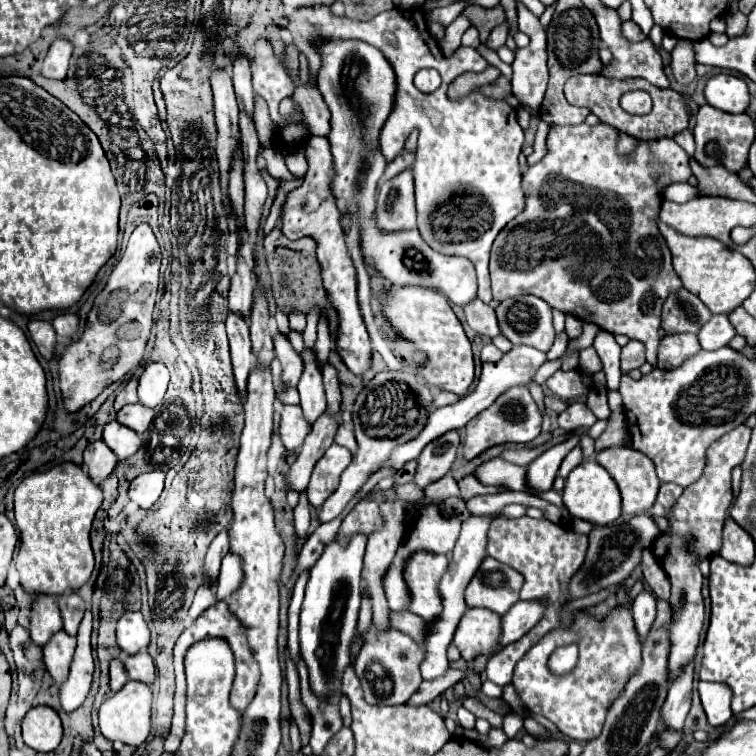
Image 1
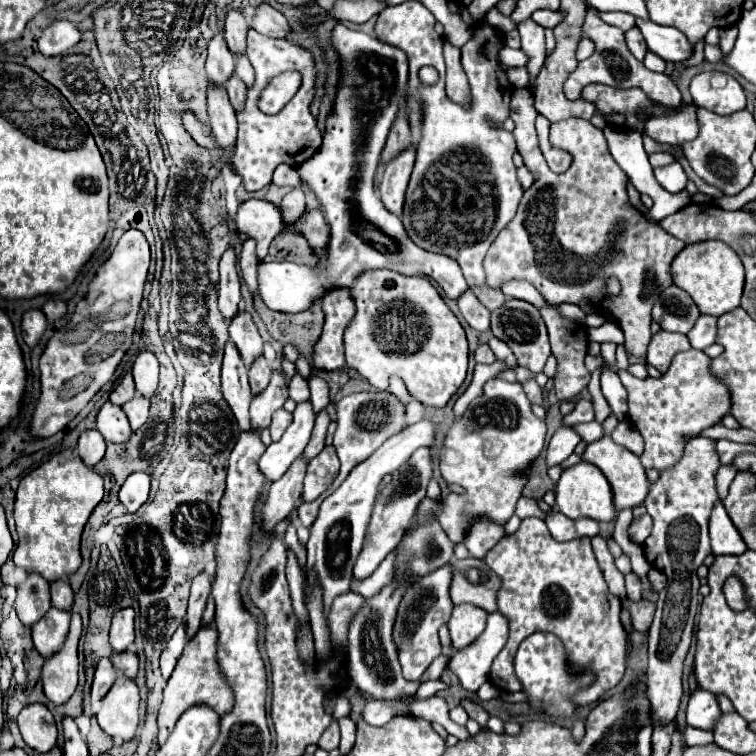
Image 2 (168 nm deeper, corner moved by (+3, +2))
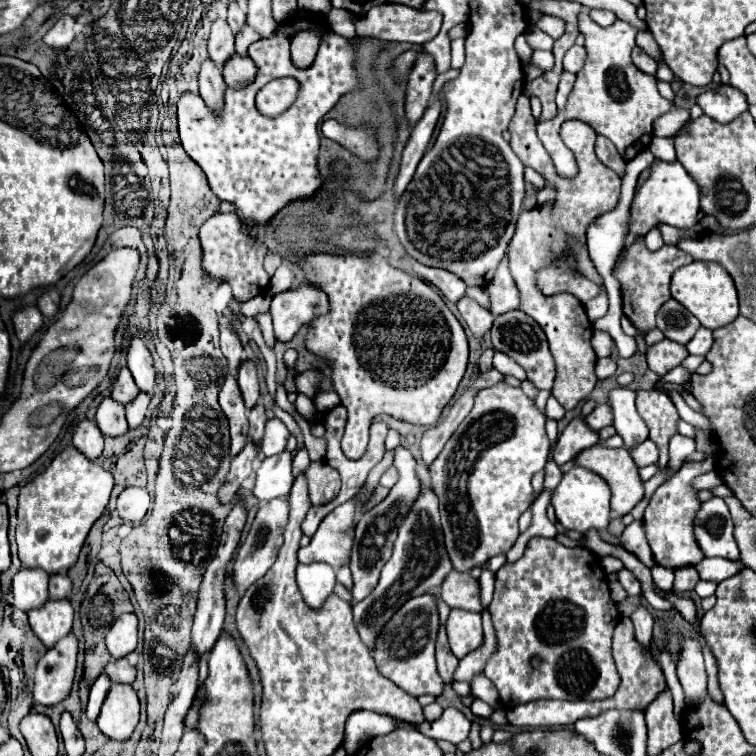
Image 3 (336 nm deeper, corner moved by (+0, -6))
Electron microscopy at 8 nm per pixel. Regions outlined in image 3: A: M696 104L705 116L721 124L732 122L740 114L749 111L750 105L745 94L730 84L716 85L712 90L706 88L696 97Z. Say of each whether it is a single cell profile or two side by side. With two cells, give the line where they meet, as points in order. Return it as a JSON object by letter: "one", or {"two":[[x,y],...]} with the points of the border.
{"A":"one"}

